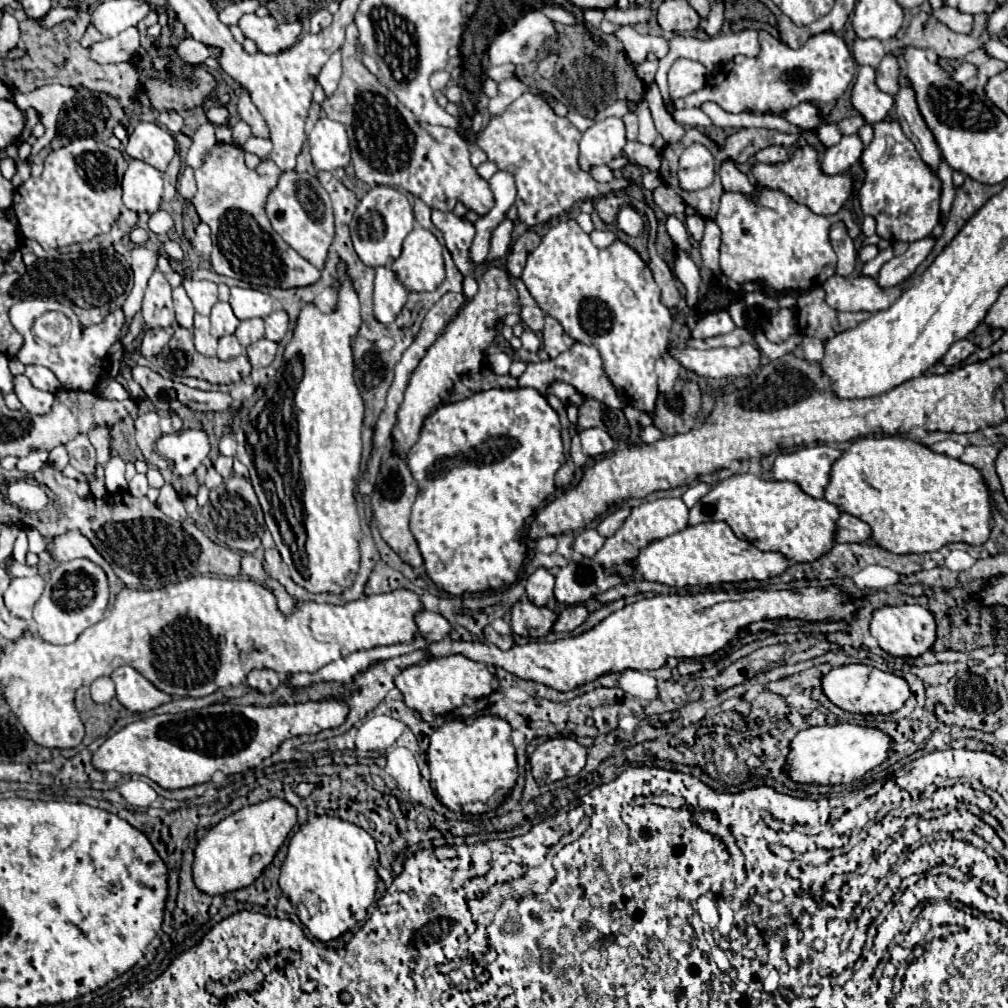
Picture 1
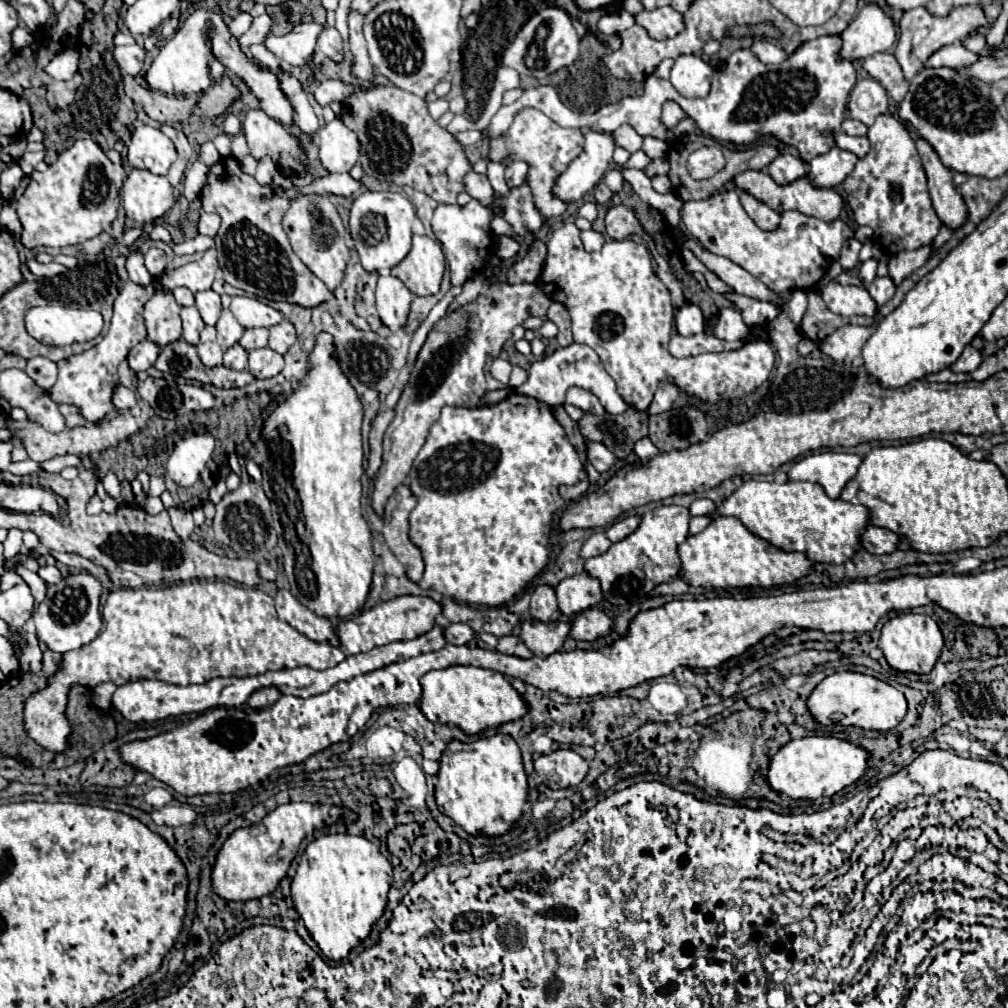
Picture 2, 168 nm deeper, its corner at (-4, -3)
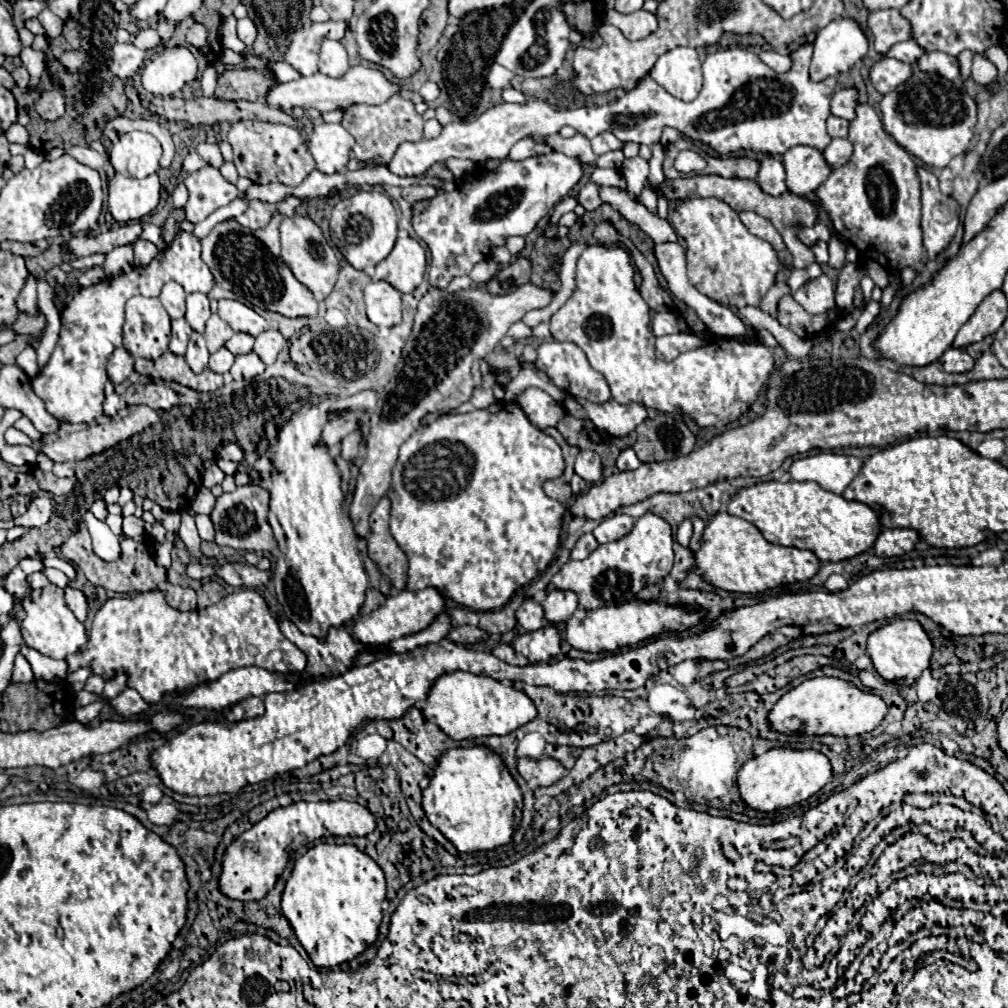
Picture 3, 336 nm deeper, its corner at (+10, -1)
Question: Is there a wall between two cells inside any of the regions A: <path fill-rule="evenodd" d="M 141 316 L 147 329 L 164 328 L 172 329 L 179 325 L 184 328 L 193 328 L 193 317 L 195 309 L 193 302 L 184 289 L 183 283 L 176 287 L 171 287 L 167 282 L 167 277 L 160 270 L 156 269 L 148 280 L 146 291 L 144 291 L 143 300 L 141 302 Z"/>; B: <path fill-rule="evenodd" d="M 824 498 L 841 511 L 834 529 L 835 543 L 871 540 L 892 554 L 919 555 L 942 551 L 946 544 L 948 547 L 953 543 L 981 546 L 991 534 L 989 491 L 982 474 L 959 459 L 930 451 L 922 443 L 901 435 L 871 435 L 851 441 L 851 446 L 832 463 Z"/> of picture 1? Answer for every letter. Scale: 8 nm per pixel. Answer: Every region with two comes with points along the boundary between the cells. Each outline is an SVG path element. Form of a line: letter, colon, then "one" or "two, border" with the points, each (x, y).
A: two, border (173, 287), (170, 293), (176, 324)
B: two, border (841, 512), (850, 513), (861, 519), (870, 528), (870, 539)

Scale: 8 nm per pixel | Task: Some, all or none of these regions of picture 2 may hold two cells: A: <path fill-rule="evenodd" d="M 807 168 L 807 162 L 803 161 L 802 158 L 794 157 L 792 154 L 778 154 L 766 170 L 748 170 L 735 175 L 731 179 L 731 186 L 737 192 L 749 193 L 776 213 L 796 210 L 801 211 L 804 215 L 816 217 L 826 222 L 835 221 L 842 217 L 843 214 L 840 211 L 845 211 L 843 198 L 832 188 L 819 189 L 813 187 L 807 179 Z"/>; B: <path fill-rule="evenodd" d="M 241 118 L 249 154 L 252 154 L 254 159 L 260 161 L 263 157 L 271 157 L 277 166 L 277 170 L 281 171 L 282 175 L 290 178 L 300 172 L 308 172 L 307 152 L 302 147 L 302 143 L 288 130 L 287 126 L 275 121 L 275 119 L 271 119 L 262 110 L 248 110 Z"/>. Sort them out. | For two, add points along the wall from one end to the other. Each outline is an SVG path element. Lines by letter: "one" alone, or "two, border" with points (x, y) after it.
A: two, border (766, 170), (778, 184), (783, 185), (796, 178), (806, 176)
B: one

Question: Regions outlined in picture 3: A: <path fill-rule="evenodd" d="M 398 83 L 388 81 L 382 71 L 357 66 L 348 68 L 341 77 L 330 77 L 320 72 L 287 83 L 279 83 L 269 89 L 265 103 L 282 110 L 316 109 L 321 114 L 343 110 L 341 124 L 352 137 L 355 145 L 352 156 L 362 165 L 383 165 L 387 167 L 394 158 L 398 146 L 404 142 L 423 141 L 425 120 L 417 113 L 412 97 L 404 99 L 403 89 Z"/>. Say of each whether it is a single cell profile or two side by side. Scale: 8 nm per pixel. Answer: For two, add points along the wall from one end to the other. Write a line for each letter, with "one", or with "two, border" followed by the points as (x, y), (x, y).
A: two, border (401, 92), (395, 92), (379, 104), (355, 103), (343, 110)

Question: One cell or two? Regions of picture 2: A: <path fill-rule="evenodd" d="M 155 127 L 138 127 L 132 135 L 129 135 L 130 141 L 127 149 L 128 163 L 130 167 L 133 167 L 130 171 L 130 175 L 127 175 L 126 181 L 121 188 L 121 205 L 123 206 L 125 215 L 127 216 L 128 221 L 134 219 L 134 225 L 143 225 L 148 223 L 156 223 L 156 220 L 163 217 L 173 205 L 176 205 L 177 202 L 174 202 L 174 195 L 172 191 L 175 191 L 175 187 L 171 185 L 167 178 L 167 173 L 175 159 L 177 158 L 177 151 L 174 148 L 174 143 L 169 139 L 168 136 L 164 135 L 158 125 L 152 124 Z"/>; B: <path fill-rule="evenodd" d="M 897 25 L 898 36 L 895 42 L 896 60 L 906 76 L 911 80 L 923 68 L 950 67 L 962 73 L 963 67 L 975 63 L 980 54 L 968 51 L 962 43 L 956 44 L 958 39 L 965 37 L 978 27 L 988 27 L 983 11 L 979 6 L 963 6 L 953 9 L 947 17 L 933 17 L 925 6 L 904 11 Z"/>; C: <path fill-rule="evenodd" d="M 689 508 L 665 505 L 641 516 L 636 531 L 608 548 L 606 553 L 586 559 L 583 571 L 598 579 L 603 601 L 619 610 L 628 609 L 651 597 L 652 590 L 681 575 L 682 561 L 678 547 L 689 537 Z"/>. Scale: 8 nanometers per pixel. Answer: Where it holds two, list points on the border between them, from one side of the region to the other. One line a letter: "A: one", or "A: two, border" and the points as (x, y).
A: two, border (133, 169), (142, 168), (154, 174), (166, 176)
B: two, border (955, 43), (951, 42), (940, 46), (923, 63), (923, 67)
C: one

